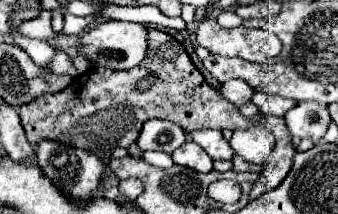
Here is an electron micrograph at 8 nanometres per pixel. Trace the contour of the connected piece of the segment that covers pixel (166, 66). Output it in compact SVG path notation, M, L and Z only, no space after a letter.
M155 28L147 30L147 42L147 56L139 66L125 72L91 68L77 76L65 90L57 94L43 94L31 104L21 106L19 116L29 144L37 148L37 144L43 140L55 140L87 152L109 152L117 146L129 148L139 138L143 122L151 118L175 122L181 126L181 130L185 130L185 134L205 128L241 130L267 126L275 136L275 147L251 190L251 198L259 198L261 194L277 188L291 170L291 160L295 154L283 118L261 114L257 122L251 122L249 118L241 116L235 104L225 100L217 88L207 84L181 42Z

